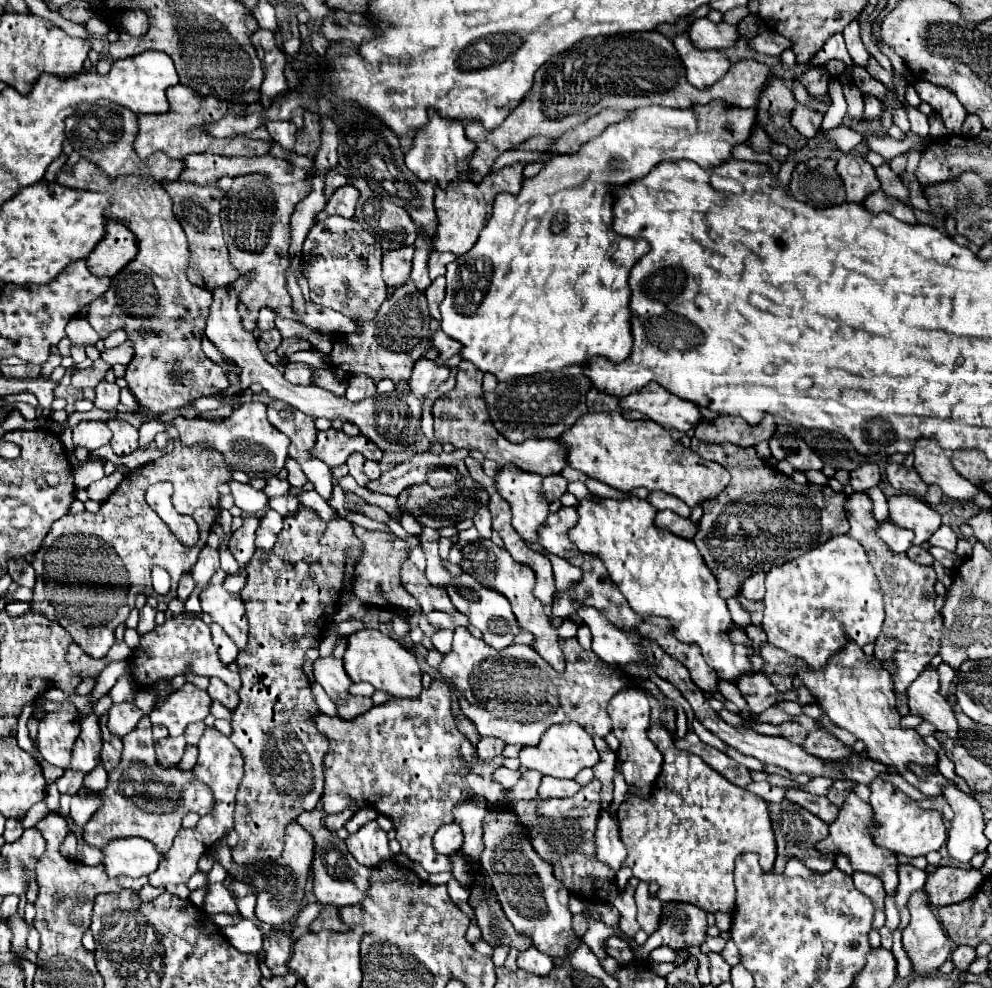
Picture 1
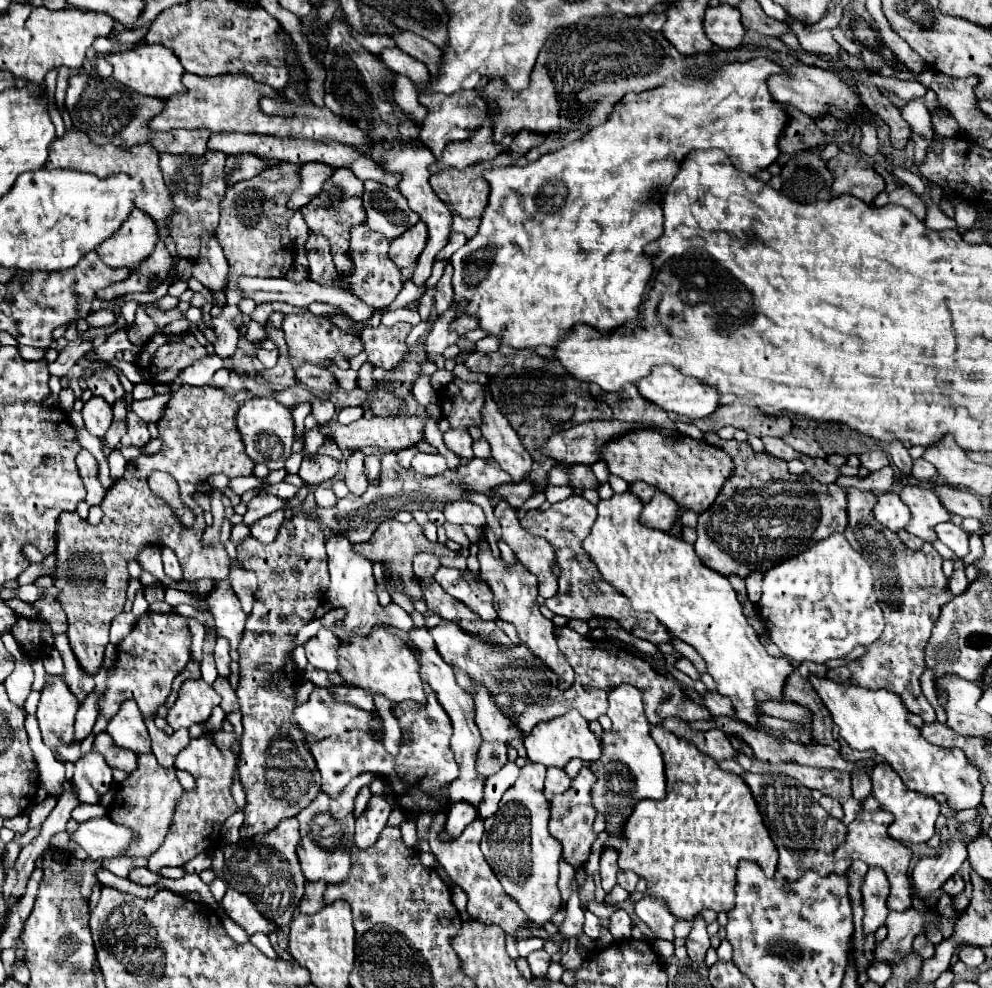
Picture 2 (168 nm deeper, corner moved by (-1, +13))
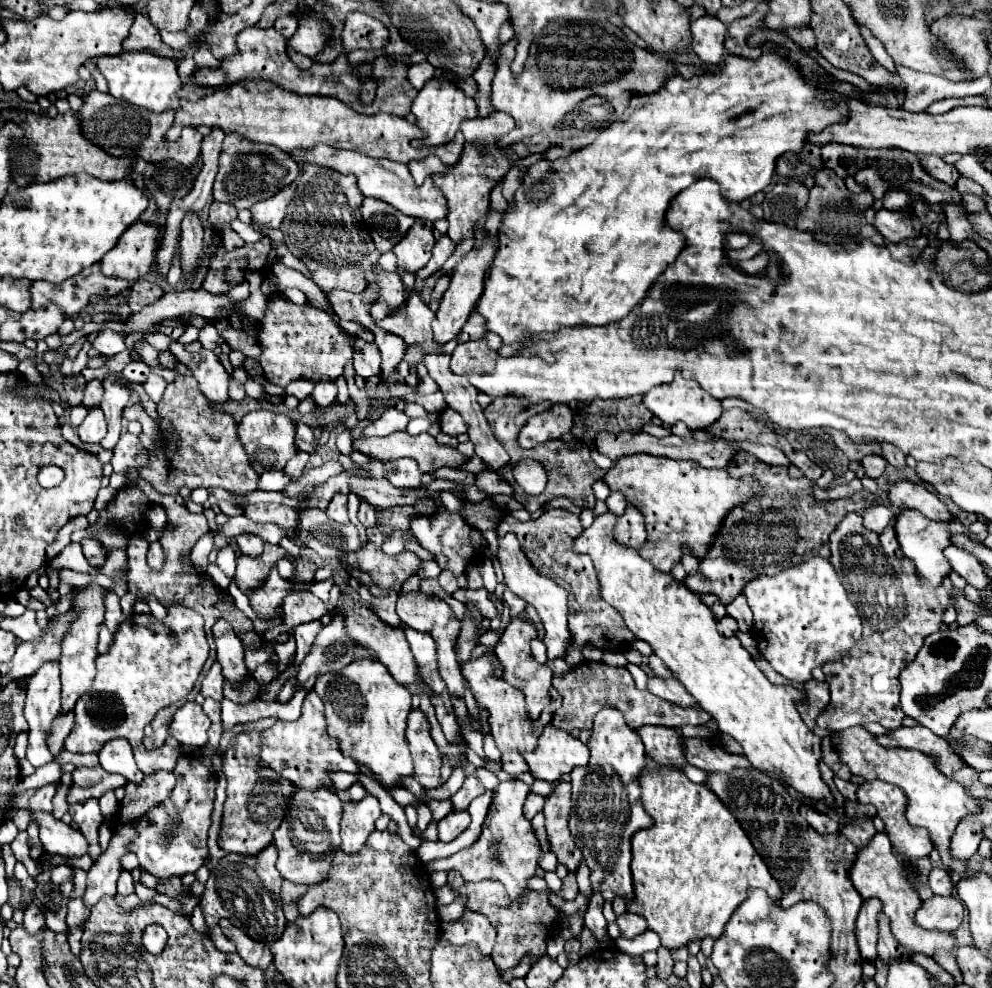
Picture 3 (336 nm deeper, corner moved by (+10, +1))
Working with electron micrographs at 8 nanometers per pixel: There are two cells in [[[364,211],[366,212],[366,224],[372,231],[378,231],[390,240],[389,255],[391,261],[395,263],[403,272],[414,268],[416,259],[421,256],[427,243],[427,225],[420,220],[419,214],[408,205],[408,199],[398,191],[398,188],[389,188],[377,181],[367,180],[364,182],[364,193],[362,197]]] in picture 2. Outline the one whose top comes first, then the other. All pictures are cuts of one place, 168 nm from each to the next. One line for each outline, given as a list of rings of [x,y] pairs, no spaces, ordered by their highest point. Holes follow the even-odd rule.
[[[377,181],[364,182],[362,197],[366,224],[387,240],[393,240],[419,222],[419,214],[408,205],[408,199],[398,191]]]
[[[422,220],[411,227],[410,230],[405,231],[400,237],[390,240],[389,255],[391,261],[395,263],[403,272],[414,268],[416,259],[421,256],[427,243],[428,233],[427,225]]]

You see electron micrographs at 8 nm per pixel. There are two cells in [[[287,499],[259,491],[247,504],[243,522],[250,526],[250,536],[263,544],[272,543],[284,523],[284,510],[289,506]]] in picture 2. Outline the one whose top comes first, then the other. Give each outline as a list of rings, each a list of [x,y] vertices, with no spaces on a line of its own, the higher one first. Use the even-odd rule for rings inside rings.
[[[259,491],[253,496],[247,504],[247,512],[243,515],[243,522],[247,526],[254,525],[254,523],[275,511],[285,510],[290,502],[287,499],[275,496],[271,493]]]
[[[284,510],[275,511],[250,526],[250,536],[263,544],[272,543],[284,523]]]

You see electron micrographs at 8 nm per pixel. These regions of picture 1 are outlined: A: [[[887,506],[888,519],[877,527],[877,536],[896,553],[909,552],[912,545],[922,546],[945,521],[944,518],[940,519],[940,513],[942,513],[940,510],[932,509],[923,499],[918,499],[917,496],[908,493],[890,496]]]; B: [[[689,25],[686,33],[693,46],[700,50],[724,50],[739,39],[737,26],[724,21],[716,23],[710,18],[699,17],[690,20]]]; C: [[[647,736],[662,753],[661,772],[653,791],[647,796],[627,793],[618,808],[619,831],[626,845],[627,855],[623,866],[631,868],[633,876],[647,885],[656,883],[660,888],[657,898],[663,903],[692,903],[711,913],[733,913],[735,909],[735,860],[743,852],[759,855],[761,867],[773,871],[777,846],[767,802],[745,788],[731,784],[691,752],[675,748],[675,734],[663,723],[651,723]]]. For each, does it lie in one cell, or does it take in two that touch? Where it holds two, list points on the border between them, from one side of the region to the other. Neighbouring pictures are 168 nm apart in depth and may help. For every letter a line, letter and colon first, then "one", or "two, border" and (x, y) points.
A: two, border (888, 519), (895, 525), (908, 529), (914, 535), (913, 544)
B: one
C: one

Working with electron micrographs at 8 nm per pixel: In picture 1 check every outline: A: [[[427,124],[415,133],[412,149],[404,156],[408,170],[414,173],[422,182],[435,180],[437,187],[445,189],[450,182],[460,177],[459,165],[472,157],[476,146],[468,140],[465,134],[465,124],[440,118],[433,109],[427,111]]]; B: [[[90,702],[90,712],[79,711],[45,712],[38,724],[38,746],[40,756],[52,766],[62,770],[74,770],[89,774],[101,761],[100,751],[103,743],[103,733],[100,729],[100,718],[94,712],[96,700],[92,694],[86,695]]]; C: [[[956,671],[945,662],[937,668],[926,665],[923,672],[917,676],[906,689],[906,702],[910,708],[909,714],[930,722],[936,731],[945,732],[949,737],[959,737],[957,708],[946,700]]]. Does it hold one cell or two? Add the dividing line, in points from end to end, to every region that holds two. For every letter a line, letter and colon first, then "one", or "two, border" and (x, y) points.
A: one
B: two, border (77, 711), (76, 717), (72, 722), (78, 726), (79, 733), (72, 748), (69, 768)
C: two, border (936, 668), (939, 679), (938, 692), (945, 698)

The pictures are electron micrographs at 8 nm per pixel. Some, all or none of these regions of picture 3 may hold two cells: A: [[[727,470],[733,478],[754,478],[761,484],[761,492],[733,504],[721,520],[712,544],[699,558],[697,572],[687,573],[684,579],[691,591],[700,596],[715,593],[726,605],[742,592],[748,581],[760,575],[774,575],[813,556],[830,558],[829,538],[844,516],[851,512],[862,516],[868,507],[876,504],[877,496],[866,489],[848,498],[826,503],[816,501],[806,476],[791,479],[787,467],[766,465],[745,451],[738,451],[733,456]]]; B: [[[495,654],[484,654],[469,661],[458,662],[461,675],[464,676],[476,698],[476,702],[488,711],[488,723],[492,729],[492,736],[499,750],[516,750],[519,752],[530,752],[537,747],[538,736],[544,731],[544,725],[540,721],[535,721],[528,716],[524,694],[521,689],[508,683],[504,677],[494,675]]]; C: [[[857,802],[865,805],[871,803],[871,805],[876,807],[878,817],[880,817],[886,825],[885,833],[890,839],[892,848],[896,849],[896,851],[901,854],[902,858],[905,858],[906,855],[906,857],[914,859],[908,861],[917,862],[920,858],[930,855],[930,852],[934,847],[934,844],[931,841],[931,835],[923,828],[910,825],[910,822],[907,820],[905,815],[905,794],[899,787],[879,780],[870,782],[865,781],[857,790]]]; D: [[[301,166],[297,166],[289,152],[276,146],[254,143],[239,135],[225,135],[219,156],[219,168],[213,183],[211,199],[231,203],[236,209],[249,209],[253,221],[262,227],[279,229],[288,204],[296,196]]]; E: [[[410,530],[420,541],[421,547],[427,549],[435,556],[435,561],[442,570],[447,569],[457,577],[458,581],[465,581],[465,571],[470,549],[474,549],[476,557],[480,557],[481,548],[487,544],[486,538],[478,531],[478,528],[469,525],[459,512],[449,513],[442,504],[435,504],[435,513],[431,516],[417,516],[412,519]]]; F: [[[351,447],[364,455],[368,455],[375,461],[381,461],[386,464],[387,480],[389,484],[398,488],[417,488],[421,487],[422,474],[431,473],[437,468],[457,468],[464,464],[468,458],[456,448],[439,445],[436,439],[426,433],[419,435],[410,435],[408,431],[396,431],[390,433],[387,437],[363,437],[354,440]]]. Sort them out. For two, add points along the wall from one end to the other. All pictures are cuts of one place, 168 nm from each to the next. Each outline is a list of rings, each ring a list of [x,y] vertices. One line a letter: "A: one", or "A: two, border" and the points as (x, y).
A: one
B: one
C: one
D: two, border (296, 182), (292, 181), (281, 187), (274, 194), (256, 202), (250, 209)
E: one
F: two, border (386, 464), (398, 458), (410, 457), (415, 460), (419, 470), (423, 473)

